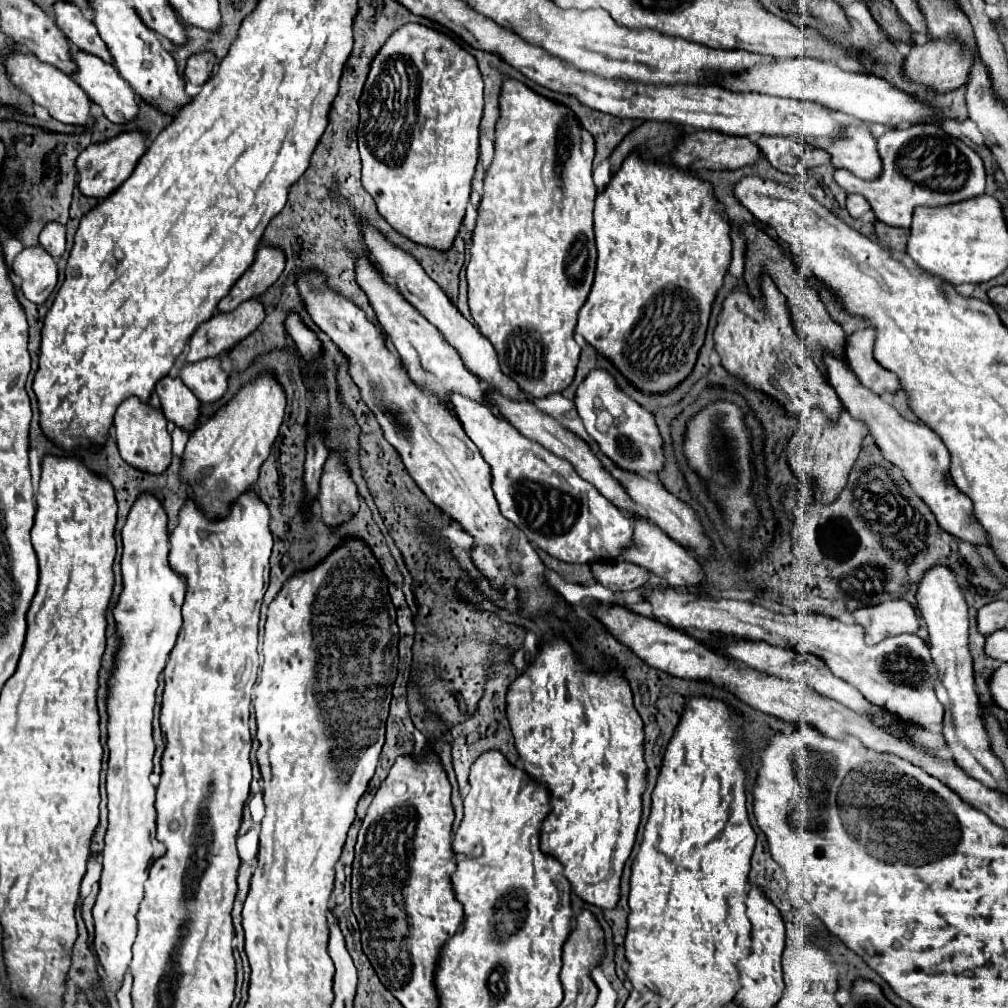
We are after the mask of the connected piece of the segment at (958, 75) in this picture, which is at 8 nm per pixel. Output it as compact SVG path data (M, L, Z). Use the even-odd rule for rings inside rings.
M931 40L925 44L915 44L911 48L911 52L905 56L903 62L903 76L909 78L911 82L935 90L937 94L945 94L965 84L969 76L969 68L971 68L971 54L965 48L957 44L947 44L943 40Z

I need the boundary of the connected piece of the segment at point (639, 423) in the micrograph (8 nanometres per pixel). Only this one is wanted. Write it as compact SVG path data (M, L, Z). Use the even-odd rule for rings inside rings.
M593 370L577 388L575 396L577 412L583 420L585 430L591 438L597 440L601 452L619 468L625 468L635 474L657 478L657 474L665 468L665 456L663 456L663 438L659 434L659 428L655 424L653 414L649 414L645 408L641 408L637 402L633 402L627 394L623 394L613 376L605 370ZM601 412L607 412L611 416L611 422L607 428L601 428L597 424Z

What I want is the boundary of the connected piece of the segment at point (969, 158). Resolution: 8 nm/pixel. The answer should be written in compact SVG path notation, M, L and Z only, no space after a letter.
M921 124L921 126L909 126L905 130L901 128L889 128L879 140L877 140L877 150L883 162L883 172L875 180L861 180L853 176L847 170L835 170L833 180L847 192L847 194L861 194L867 198L871 204L877 220L889 224L889 226L899 226L899 228L909 228L911 226L911 212L915 206L945 206L945 204L955 204L963 202L975 196L981 196L985 190L985 168L981 158L959 138L953 138L945 134L943 130L931 126L931 124Z

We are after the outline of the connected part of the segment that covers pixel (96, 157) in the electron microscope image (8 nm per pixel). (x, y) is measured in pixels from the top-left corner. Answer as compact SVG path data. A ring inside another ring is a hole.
M123 132L117 138L111 138L109 142L103 144L91 144L87 150L83 150L75 162L77 174L79 174L79 192L87 198L97 198L103 200L111 196L133 172L137 160L141 154L145 154L145 136L141 132Z

